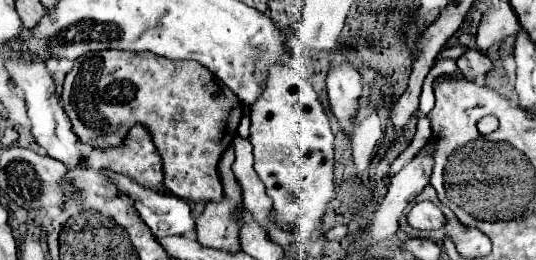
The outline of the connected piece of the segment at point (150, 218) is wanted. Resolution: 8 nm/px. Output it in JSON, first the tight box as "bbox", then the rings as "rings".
{"bbox":[113,176,195,238],"rings":[[[113,176],[115,184],[135,200],[135,208],[141,220],[151,228],[155,238],[183,236],[195,230],[195,220],[191,208],[185,200],[179,200],[171,194],[157,194],[143,190],[127,176]]]}

